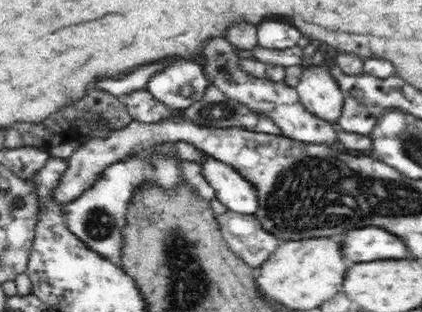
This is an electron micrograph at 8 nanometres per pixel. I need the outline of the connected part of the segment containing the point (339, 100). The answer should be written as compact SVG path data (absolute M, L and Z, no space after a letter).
M327 58L319 66L310 65L304 69L295 89L310 114L334 125L343 109L343 94L327 71L330 60Z

